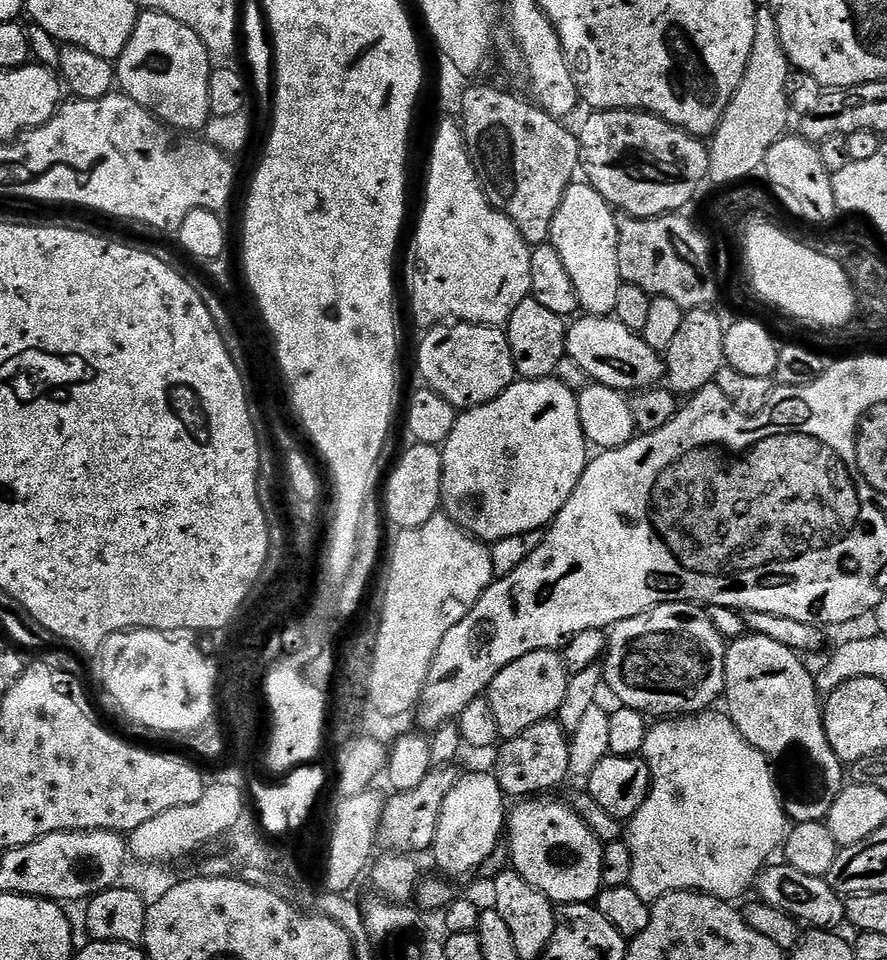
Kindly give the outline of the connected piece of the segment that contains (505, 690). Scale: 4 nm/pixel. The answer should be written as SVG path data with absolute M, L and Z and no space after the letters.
M538 650L534 654L526 654L526 658L518 658L518 662L510 662L510 666L490 682L486 693L501 737L517 736L538 722L553 719L559 713L562 698L566 698L569 679L564 657L556 650Z

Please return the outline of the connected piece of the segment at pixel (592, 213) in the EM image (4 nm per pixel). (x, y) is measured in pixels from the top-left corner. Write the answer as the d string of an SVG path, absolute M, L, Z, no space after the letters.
M574 182L562 194L558 212L550 217L547 239L562 254L562 262L574 282L580 312L590 316L612 316L618 290L625 284L618 266L618 226L620 220L612 205L587 182Z

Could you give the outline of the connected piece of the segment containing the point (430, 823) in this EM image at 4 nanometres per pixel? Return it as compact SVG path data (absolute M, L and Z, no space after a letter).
M436 766L431 772L414 786L414 790L405 792L393 791L384 801L382 822L380 823L379 843L385 849L396 854L427 853L431 849L438 834L438 818L442 814L442 802L446 802L446 794L454 790L458 779L457 769L452 766Z

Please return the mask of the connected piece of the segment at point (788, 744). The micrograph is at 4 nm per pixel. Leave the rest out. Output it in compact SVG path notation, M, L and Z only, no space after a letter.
M745 634L739 640L731 641L727 650L723 694L723 699L728 700L726 715L732 719L746 742L772 761L789 821L798 824L823 821L830 806L834 806L838 794L844 789L846 768L838 754L834 754L830 738L826 738L822 696L816 693L818 685L815 675L811 671L808 673L807 666L800 661L803 660L801 653L782 646L782 642L774 642L774 638Z

